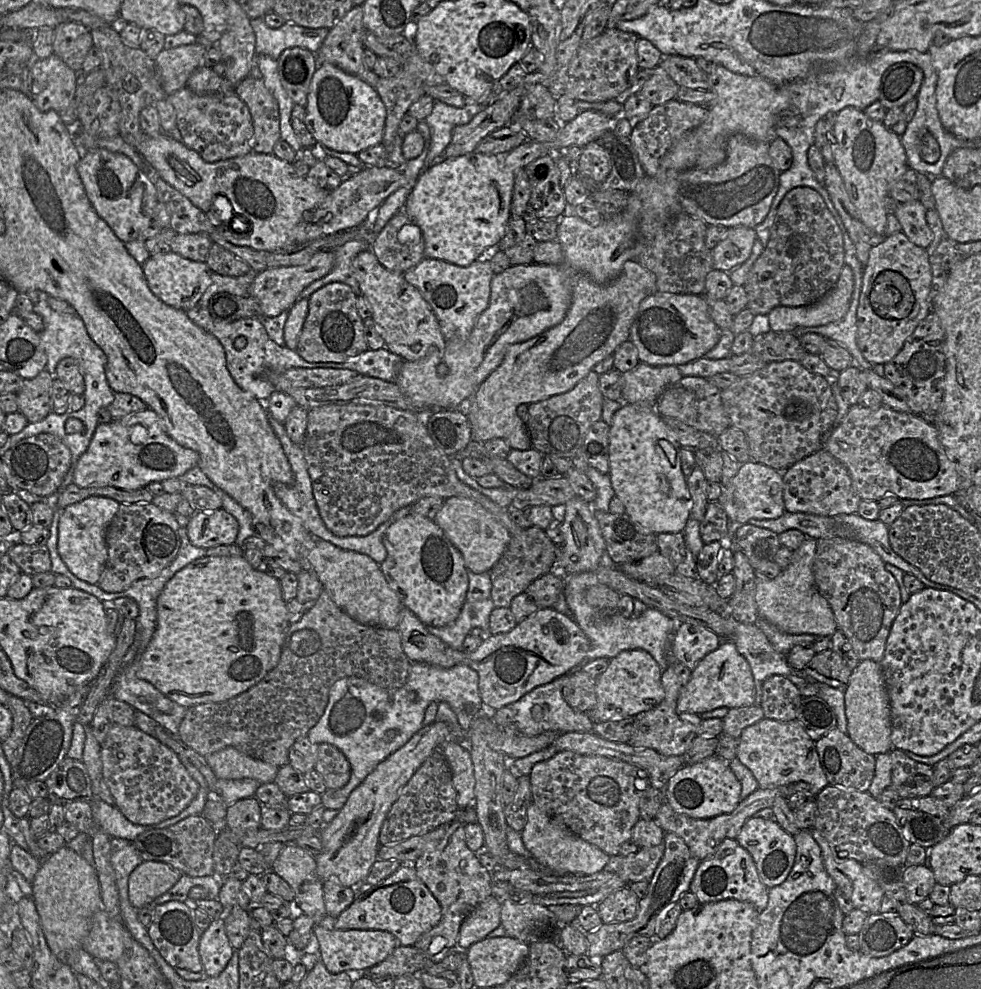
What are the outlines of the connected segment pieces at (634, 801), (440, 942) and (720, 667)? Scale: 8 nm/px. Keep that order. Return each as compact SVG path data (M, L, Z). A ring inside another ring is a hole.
M569 750L536 763L529 776L533 802L610 857L619 855L621 845L631 839L632 829L640 819L641 800L650 786L647 775L635 765Z
M457 820L450 822L441 841L412 864L418 877L436 898L442 910L439 923L425 932L413 945L428 954L434 962L442 961L457 948L462 922L476 906L492 896L491 873L481 865L478 855L468 848L464 827L465 824Z
M722 640L719 647L707 654L691 672L688 683L682 686L677 701L679 713L702 714L716 708L739 708L751 706L755 703L755 685L750 665L747 660L738 652L736 645L731 640Z

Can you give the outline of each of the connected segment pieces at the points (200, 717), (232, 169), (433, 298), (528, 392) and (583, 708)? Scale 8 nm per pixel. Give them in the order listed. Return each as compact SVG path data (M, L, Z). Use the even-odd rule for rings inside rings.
M323 589L312 608L306 611L299 621L294 624L290 624L286 632L280 660L277 666L269 671L266 676L256 685L225 702L202 703L189 707L180 724L177 736L185 745L202 756L217 752L226 747L233 747L254 759L273 764L277 767L282 767L289 763L289 750L295 741L301 737L306 736L309 730L314 727L320 720L328 703L330 688L336 681L346 677L357 677L365 679L380 688L396 690L403 687L407 682L410 668L411 661L404 653L400 633L397 629L385 629L377 626L368 626L355 621L340 608L338 608L328 593Z
M166 133L146 135L138 146L138 152L156 176L164 179L205 212L228 242L257 251L275 252L286 246L302 244L296 243L296 226L304 212L316 208L331 192L319 187L308 176L299 175L292 163L274 154L252 151L243 156L206 162L198 152ZM217 195L225 196L234 214L249 223L247 232L236 232L221 221L213 206Z
M489 253L467 267L425 257L403 275L408 283L420 291L430 305L447 341L448 339L467 339L477 319L490 302L494 272L489 261Z
M635 260L626 261L621 273L606 284L598 284L581 272L571 271L569 289L571 305L562 322L525 342L510 345L502 363L478 387L472 399L465 400L459 406L470 422L472 440L484 443L490 439L501 438L512 449L529 450L532 447L529 432L517 414L517 407L520 404L543 401L573 389L596 364L613 355L619 345L629 340L630 329L640 303L658 293L654 273Z
M581 670L569 673L562 696L573 710L588 713L596 705L596 679Z

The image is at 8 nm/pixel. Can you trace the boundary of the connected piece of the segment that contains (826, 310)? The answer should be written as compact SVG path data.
M844 265L835 286L817 302L799 307L773 308L767 315L770 329L792 332L797 327L816 327L839 321L849 309L853 288L852 269Z

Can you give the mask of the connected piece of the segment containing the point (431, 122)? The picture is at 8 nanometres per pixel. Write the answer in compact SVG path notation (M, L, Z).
M434 101L433 110L425 119L431 133L426 169L428 164L431 166L443 154L452 139L453 129L469 123L481 109L481 105L473 102L467 102L464 108L457 108L441 101Z

